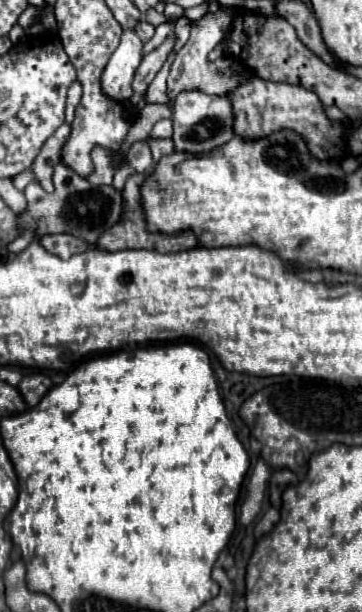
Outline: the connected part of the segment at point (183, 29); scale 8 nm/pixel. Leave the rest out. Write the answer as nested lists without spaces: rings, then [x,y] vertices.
[[[180,17],[178,21],[176,21],[176,25],[174,25],[174,35],[176,35],[176,47],[174,47],[174,53],[188,41],[188,35],[190,35],[190,21],[188,19],[184,19],[184,17]]]

